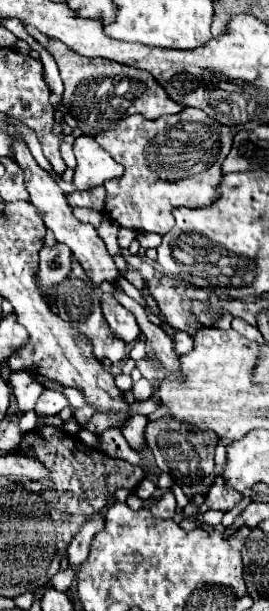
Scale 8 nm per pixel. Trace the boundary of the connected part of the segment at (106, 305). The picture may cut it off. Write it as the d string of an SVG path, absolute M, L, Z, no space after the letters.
M111 293L101 295L101 309L113 337L125 343L131 343L139 337L139 327L133 313L129 313Z

